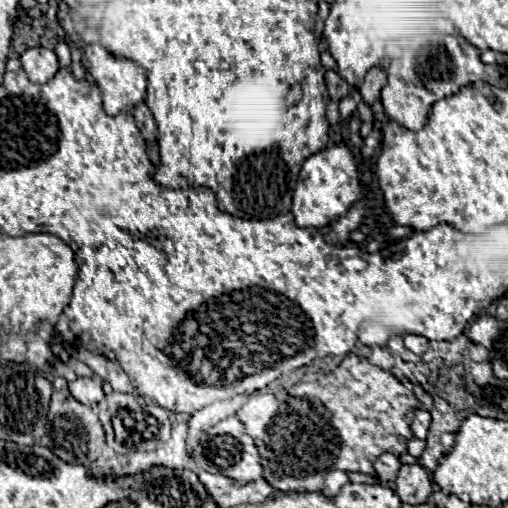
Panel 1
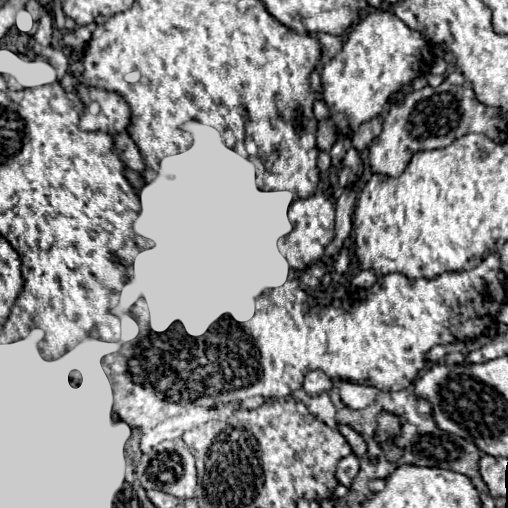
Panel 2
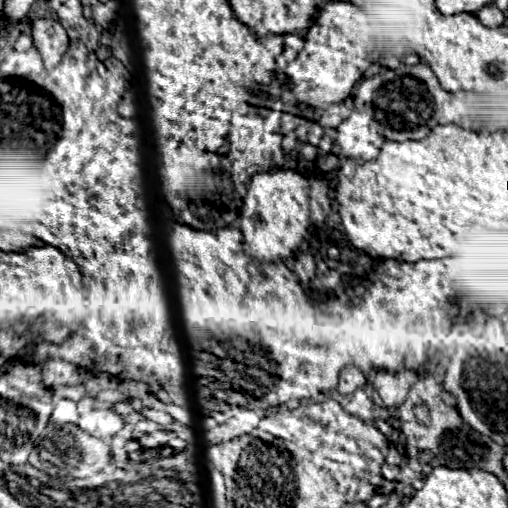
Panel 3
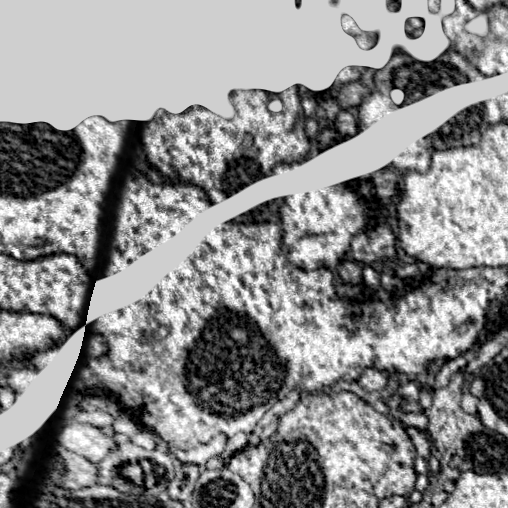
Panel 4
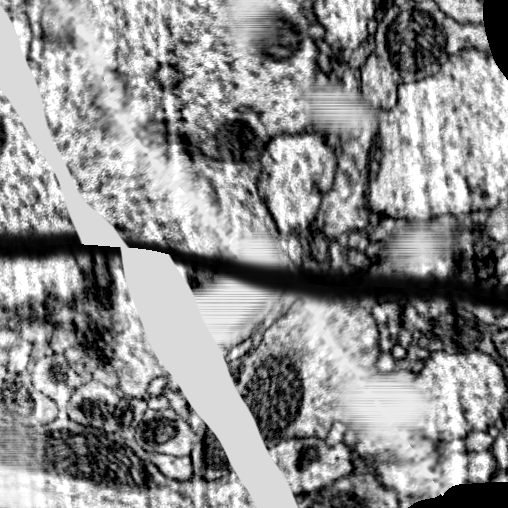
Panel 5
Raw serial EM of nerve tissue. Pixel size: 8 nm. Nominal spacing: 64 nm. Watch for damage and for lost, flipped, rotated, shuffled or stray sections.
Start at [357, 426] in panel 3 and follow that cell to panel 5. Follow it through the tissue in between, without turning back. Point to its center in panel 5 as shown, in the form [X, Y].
[303, 374]

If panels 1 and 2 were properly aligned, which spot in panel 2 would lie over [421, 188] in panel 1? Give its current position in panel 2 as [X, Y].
[385, 234]

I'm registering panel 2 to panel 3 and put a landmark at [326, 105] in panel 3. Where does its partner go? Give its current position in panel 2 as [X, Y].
[359, 119]

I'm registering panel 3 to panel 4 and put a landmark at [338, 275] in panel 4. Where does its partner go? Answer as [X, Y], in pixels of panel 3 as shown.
[297, 275]

